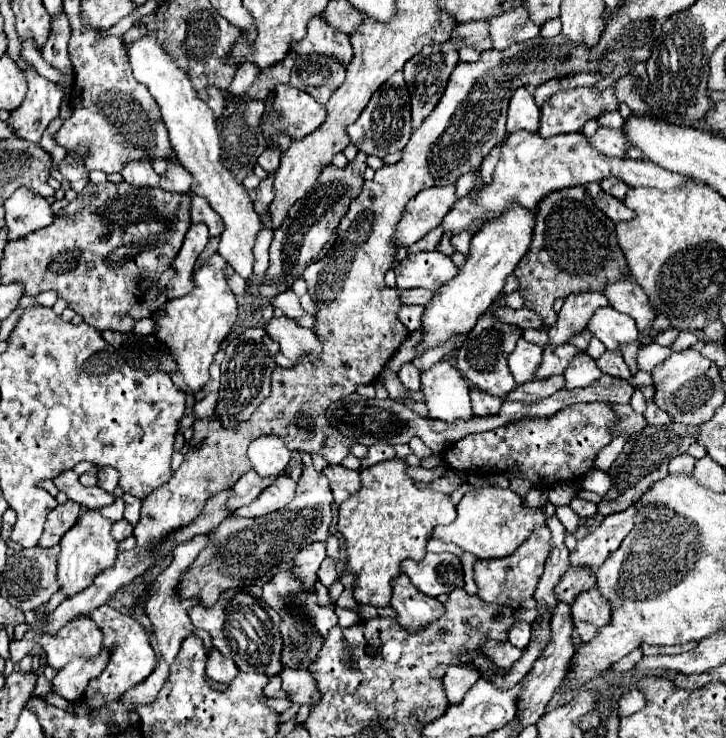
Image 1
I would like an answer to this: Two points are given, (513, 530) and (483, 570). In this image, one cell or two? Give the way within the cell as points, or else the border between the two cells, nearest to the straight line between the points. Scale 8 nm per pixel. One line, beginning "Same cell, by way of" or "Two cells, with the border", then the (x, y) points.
Two cells, with the border (478, 560), (504, 558), (508, 555), (511, 555), (532, 534), (532, 531), (535, 529), (535, 526), (544, 524), (546, 522)

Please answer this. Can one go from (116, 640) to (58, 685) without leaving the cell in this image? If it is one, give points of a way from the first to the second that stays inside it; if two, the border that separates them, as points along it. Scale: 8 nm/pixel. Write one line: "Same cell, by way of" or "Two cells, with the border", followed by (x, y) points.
Two cells, with the border (83, 698), (90, 681), (99, 677), (108, 664), (109, 652), (108, 649), (104, 649)

